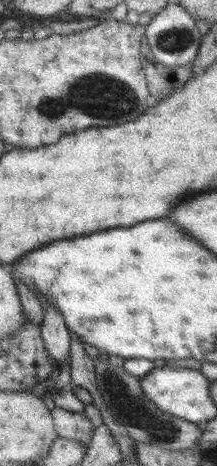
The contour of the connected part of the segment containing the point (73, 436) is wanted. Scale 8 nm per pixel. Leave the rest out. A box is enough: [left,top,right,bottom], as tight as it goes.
[51,407,95,448]

